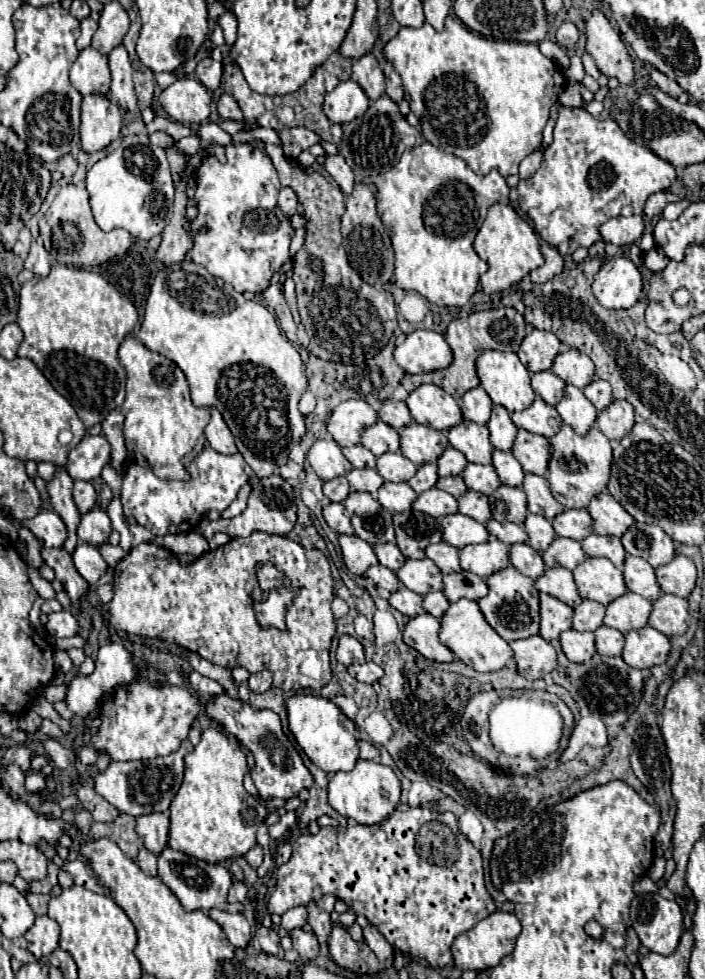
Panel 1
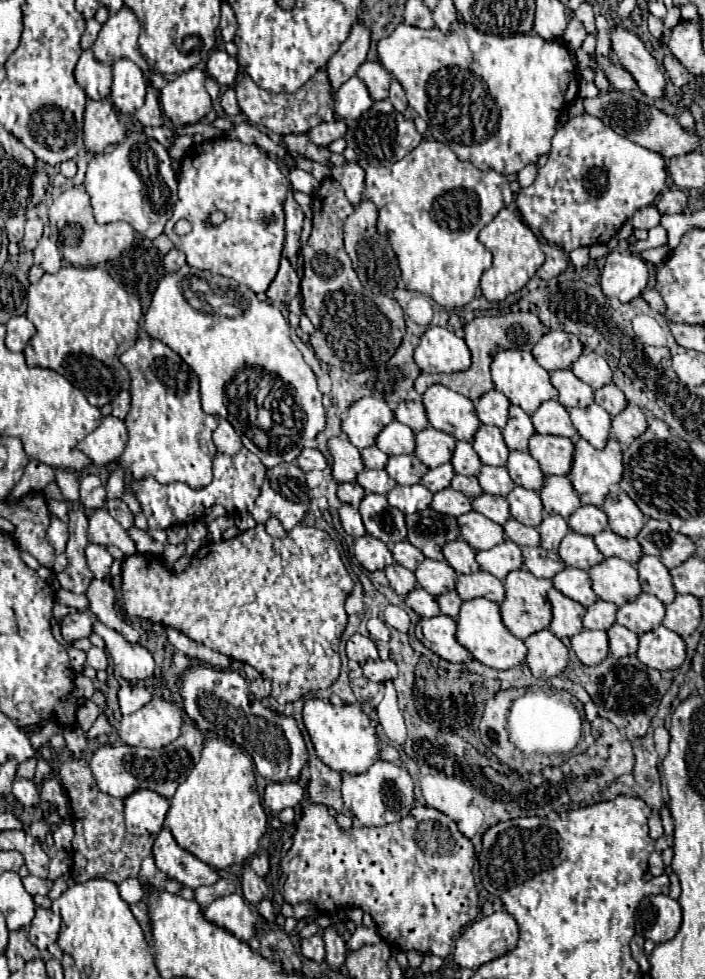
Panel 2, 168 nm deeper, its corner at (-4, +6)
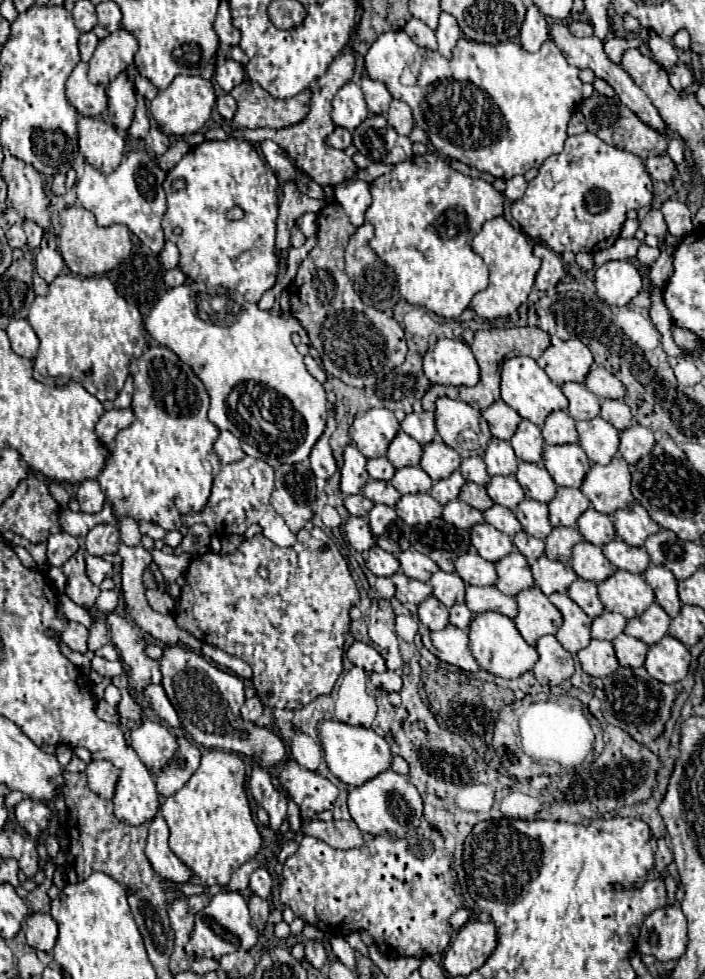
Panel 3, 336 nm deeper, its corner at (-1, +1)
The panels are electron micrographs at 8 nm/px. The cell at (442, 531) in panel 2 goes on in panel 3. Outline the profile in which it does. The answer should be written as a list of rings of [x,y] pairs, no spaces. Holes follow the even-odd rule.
[[[436,518],[428,524],[416,524],[412,528],[410,544],[414,550],[422,552],[438,564],[444,572],[454,572],[454,556],[466,554],[470,550],[470,532],[460,530],[442,518]]]

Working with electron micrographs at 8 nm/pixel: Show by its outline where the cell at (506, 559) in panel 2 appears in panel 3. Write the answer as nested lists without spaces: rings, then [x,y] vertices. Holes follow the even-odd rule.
[[[518,550],[494,562],[494,568],[498,574],[496,588],[508,596],[516,596],[518,592],[522,592],[522,588],[530,588],[530,584],[534,584],[528,560]]]

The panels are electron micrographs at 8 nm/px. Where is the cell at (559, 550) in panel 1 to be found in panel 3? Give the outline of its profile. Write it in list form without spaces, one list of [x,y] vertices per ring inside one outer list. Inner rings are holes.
[[[586,540],[578,542],[572,548],[572,568],[574,568],[576,576],[596,582],[596,584],[606,580],[614,572],[614,566],[602,554],[602,548],[594,546]]]

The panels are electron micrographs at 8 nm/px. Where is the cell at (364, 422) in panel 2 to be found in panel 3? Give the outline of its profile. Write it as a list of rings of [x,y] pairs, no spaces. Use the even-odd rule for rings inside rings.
[[[370,408],[358,414],[350,426],[352,444],[366,456],[384,456],[390,440],[400,430],[396,416],[386,408]]]

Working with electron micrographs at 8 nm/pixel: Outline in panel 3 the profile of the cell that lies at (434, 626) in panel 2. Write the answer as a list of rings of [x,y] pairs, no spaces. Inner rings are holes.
[[[448,624],[444,630],[436,630],[436,632],[430,632],[428,636],[422,636],[422,642],[442,662],[458,666],[466,672],[478,670],[478,662],[468,650],[468,634],[464,630]]]

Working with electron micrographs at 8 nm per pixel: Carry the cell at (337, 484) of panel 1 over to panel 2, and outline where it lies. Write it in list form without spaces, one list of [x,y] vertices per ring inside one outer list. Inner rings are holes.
[[[341,483],[337,495],[339,495],[339,499],[341,499],[343,503],[359,505],[359,501],[361,501],[363,495],[365,495],[365,491],[363,491],[363,487],[357,487],[357,483]]]

